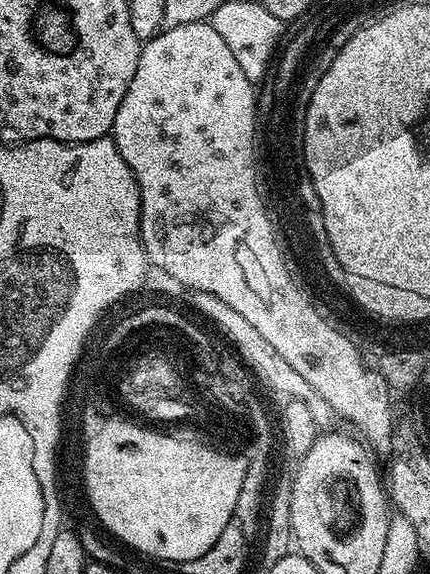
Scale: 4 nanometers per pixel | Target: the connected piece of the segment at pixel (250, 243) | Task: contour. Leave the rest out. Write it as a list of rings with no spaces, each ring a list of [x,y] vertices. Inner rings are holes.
[[[207,21],[185,23],[181,27],[167,27],[153,40],[142,42],[137,59],[137,72],[133,74],[133,80],[129,83],[129,91],[125,91],[125,99],[121,99],[121,107],[117,107],[117,119],[113,119],[110,132],[121,159],[125,159],[139,188],[139,238],[143,240],[147,260],[154,268],[156,265],[161,272],[168,273],[177,284],[184,285],[185,288],[191,289],[190,291],[217,295],[221,303],[229,303],[233,311],[238,311],[249,323],[253,323],[253,327],[257,327],[257,332],[273,346],[273,351],[277,351],[281,359],[286,359],[300,373],[301,379],[305,379],[305,383],[309,383],[309,387],[313,387],[313,391],[317,391],[317,395],[321,395],[321,399],[329,403],[329,407],[338,418],[344,417],[349,424],[356,425],[363,432],[362,440],[376,454],[383,453],[393,443],[393,437],[387,432],[387,390],[377,379],[367,376],[363,365],[355,358],[355,352],[349,351],[347,343],[341,343],[341,335],[333,335],[335,325],[327,329],[323,321],[318,321],[315,314],[308,311],[307,304],[301,303],[302,298],[299,297],[295,285],[291,285],[291,281],[287,281],[287,273],[283,273],[283,261],[279,258],[279,249],[275,249],[275,241],[271,241],[267,217],[263,217],[263,209],[259,209],[259,197],[255,197],[255,189],[251,189],[251,140],[254,139],[257,130],[255,89],[256,86],[245,75],[245,71],[241,71],[233,51],[229,51],[225,39],[221,39],[221,35],[217,35],[217,31]]]

